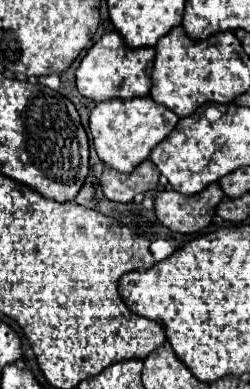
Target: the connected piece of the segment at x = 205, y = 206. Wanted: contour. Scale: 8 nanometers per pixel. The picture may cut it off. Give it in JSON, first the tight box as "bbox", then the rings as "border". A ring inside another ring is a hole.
{"bbox":[155,184,225,234],"border":[[[209,184],[207,190],[203,190],[195,196],[183,196],[183,194],[177,194],[175,190],[163,190],[155,198],[155,214],[157,214],[159,222],[163,226],[167,226],[169,230],[179,232],[179,234],[195,234],[211,224],[211,220],[215,216],[215,208],[223,198],[225,198],[225,194],[219,184]]]}

